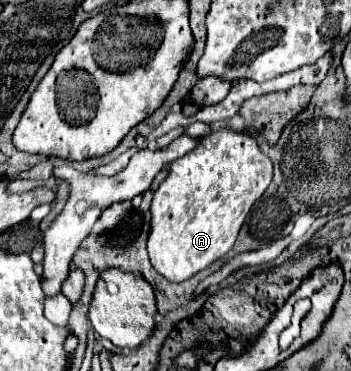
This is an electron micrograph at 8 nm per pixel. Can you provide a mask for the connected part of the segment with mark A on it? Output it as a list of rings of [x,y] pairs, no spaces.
[[[223,128],[219,132],[211,132],[211,136],[201,138],[201,144],[195,150],[187,152],[171,164],[169,176],[153,196],[153,224],[147,242],[153,268],[169,282],[183,282],[225,256],[235,244],[251,206],[271,184],[271,178],[273,164],[259,150],[257,142],[251,136],[245,136],[243,132],[233,132],[231,128]]]

